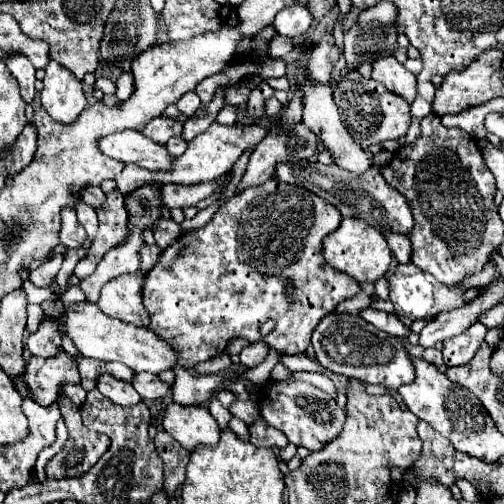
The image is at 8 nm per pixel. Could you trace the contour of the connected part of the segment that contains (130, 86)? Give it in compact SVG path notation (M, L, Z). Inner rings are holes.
M122 72L116 80L116 98L118 100L126 100L134 90L134 82L132 82L132 74L130 72Z

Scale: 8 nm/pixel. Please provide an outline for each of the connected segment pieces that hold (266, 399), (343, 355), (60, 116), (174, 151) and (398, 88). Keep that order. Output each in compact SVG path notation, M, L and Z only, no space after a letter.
M294 380L270 382L262 390L260 414L264 416L264 420L270 426L284 432L292 444L304 446L310 452L322 450L324 444L332 442L340 434L340 430L346 422L346 410L338 408L336 400L330 394L326 394L324 390L320 390L316 386L310 386L304 382L294 382Z
M326 314L312 334L312 346L316 352L316 360L336 374L344 374L348 378L370 384L380 384L388 390L396 390L400 384L414 380L414 366L406 354L402 338L388 336L382 330L376 330L358 314Z
M50 60L46 66L40 100L46 112L60 124L76 122L76 118L88 104L80 80L54 60Z
M176 136L176 138L170 138L168 140L168 144L166 144L166 148L168 148L168 152L172 154L172 156L180 156L180 154L184 154L184 150L186 150L186 140L182 138L182 136Z
M386 56L386 58L376 60L372 66L374 66L372 78L376 82L386 86L394 94L406 98L408 104L414 100L414 96L416 96L416 76L412 72L408 72L398 60L394 60L392 56Z

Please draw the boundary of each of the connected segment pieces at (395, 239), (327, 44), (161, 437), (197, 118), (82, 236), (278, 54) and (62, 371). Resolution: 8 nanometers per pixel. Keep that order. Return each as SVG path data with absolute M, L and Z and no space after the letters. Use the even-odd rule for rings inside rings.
M386 232L384 236L388 240L388 246L390 246L394 258L398 262L410 262L410 250L412 250L412 246L410 246L408 238L404 238L404 234L398 236L398 234L390 234L390 232Z
M328 32L316 42L314 52L310 56L310 62L308 62L308 78L310 78L310 82L328 84L336 60L338 60L338 46L334 42L334 36Z
M158 432L154 438L158 456L164 462L164 490L168 496L172 496L176 492L178 486L182 486L184 482L184 468L186 462L190 458L190 452L184 450L170 434L166 432Z
M218 86L212 102L202 104L200 110L196 110L196 114L190 116L190 118L184 122L184 134L182 134L182 136L184 136L188 142L190 142L194 136L198 136L200 132L204 132L204 130L216 120L218 110L224 106L224 92L226 92L226 86Z
M64 208L62 210L62 230L60 230L60 244L66 248L80 248L86 240L86 232L82 224L78 222L78 216L74 210Z
M280 34L272 36L272 40L270 40L270 58L284 58L292 50L294 50L294 42L290 38L280 38Z
M60 348L60 354L52 358L32 356L24 380L34 392L38 404L50 406L56 400L58 388L66 384L80 384L80 372L76 370L76 360Z

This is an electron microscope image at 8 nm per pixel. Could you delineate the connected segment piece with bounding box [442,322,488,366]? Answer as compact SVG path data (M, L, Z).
M476 322L474 326L470 326L470 330L466 330L464 334L452 338L452 340L444 340L444 364L446 366L456 366L456 364L466 364L476 350L480 348L480 344L484 342L488 328L480 322Z

